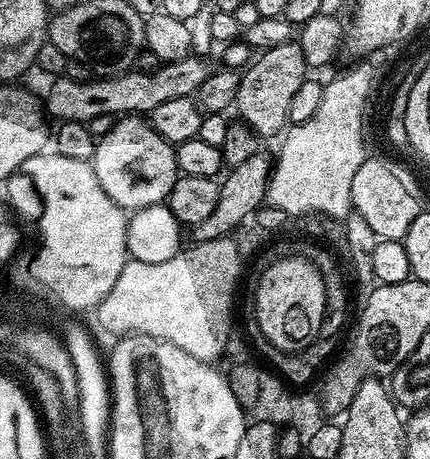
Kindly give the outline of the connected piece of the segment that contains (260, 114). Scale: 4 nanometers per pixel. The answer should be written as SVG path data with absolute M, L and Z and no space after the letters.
M290 41L264 50L242 72L234 105L236 112L239 111L240 120L262 138L268 139L278 132L279 135L288 122L291 98L307 80L308 73L309 68L298 42Z

